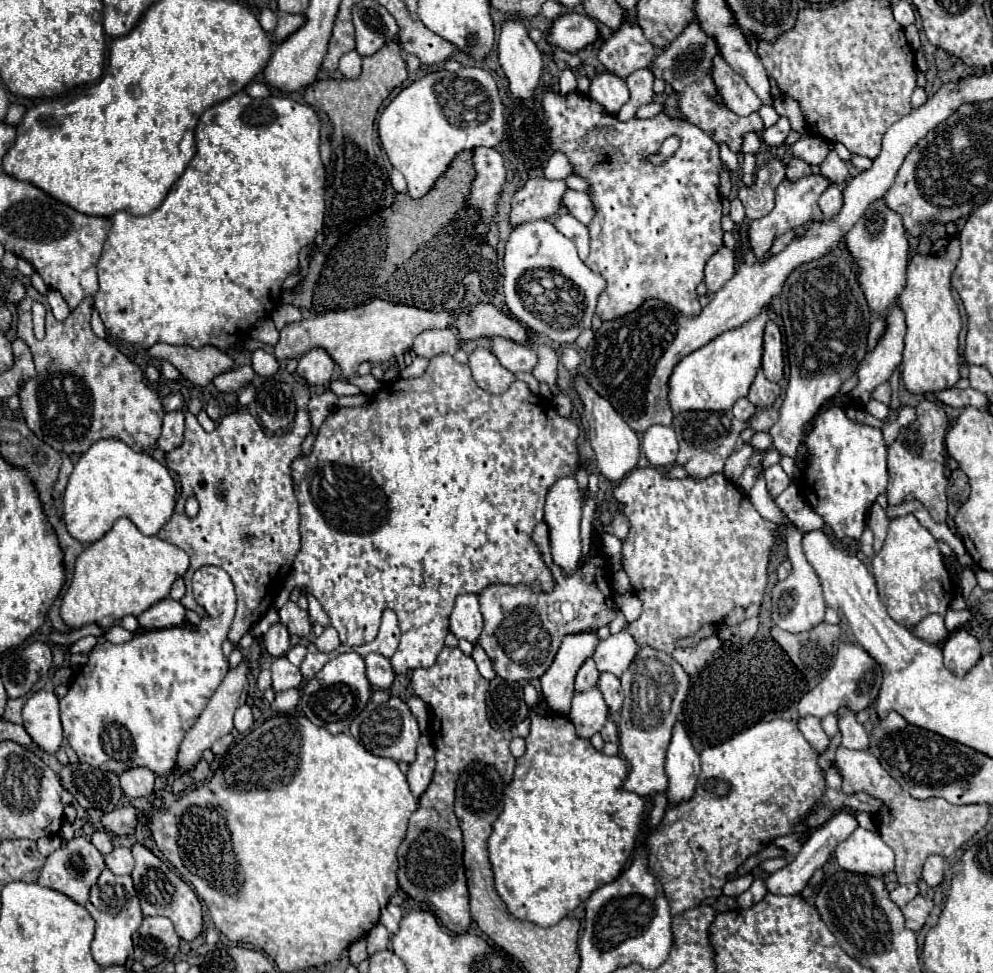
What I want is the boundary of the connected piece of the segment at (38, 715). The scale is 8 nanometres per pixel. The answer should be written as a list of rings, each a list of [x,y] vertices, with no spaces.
[[[36,691],[22,709],[24,729],[32,741],[46,753],[56,753],[62,745],[62,725],[58,715],[58,697],[52,691]]]

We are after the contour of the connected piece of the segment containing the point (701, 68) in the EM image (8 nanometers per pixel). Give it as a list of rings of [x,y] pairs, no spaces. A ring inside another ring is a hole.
[[[690,23],[682,35],[678,35],[668,49],[664,49],[652,63],[652,73],[654,77],[664,79],[666,83],[670,83],[674,87],[674,91],[678,93],[678,101],[680,101],[680,109],[684,113],[684,117],[694,123],[696,127],[700,127],[706,135],[710,135],[716,143],[726,141],[726,145],[738,153],[740,151],[740,143],[742,143],[742,135],[748,131],[754,131],[756,135],[760,135],[764,131],[764,123],[760,119],[758,113],[752,113],[748,117],[740,117],[736,113],[732,113],[724,103],[722,97],[718,95],[718,89],[710,77],[710,63],[712,57],[718,53],[716,43],[704,35],[700,31],[700,27],[696,23]]]

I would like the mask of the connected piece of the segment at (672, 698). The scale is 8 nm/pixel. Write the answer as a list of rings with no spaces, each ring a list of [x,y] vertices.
[[[640,647],[636,659],[620,677],[620,681],[624,689],[624,705],[620,709],[622,717],[618,725],[620,753],[630,763],[630,773],[624,781],[624,789],[640,797],[646,797],[650,793],[662,793],[668,785],[668,779],[664,775],[664,757],[670,745],[672,729],[678,721],[678,713],[688,695],[690,677],[674,661],[672,655],[650,647]]]

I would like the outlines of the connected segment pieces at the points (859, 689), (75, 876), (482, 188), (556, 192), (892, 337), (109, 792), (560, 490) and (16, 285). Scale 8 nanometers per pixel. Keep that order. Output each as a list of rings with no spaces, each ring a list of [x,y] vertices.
[[[840,643],[838,651],[836,651],[836,661],[828,669],[826,677],[800,699],[798,713],[814,715],[814,717],[822,719],[830,713],[834,715],[838,711],[838,707],[842,707],[842,705],[848,705],[852,711],[858,713],[876,699],[880,683],[882,683],[882,667],[870,657],[870,653],[866,653],[866,649],[862,649],[856,643]]]
[[[74,837],[72,841],[64,843],[58,851],[54,851],[44,869],[40,871],[40,879],[38,879],[38,885],[44,885],[44,887],[50,887],[50,889],[56,889],[64,895],[68,895],[70,899],[74,899],[76,903],[84,905],[88,901],[88,893],[90,893],[90,887],[98,881],[98,875],[102,873],[104,869],[104,857],[102,853],[90,843],[88,837]]]
[[[476,147],[474,149],[474,169],[476,169],[476,177],[472,181],[468,203],[482,211],[482,225],[476,227],[476,233],[486,235],[488,223],[492,215],[496,213],[498,193],[502,191],[502,185],[506,179],[504,159],[496,149]]]
[[[528,179],[522,189],[516,191],[512,199],[510,225],[522,225],[526,221],[546,219],[556,215],[566,183],[564,181],[548,181],[548,179]]]
[[[894,305],[890,315],[886,317],[886,331],[882,339],[878,341],[874,351],[866,353],[862,365],[858,367],[858,385],[850,393],[852,399],[868,403],[872,389],[876,389],[880,383],[888,383],[894,369],[898,369],[902,363],[904,335],[906,335],[904,313],[900,305]]]
[[[86,763],[66,765],[60,771],[60,779],[84,809],[100,809],[106,813],[112,811],[122,799],[118,775],[102,773]]]
[[[562,477],[558,479],[546,497],[546,507],[544,507],[544,523],[550,529],[550,551],[554,563],[564,571],[564,573],[574,573],[578,569],[580,559],[582,559],[582,543],[580,543],[580,515],[582,515],[582,499],[578,491],[578,483],[574,477]]]
[[[14,281],[12,283],[12,289],[10,289],[10,293],[8,293],[8,301],[10,303],[18,303],[18,301],[22,301],[22,297],[26,297],[26,287],[22,285],[22,281]]]

